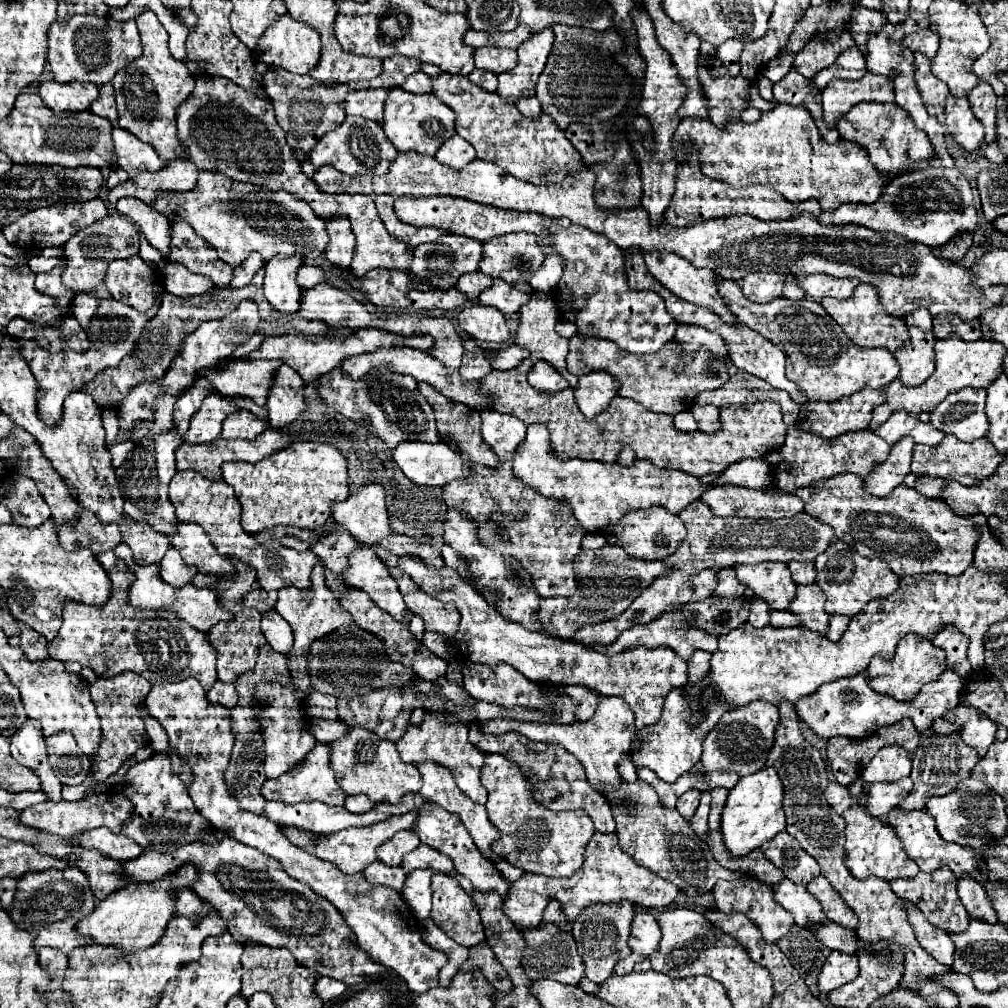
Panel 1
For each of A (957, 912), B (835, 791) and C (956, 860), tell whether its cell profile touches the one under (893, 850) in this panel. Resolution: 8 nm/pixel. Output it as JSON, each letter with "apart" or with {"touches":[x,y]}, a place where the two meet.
{"A":{"touches":[904,877]},"B":{"touches":[852,799]},"C":{"touches":[901,845]}}

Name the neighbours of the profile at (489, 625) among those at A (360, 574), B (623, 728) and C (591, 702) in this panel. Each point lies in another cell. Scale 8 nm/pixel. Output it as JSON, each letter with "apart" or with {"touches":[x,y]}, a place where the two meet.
{"A":{"touches":[378,558]},"B":{"touches":[628,705]},"C":{"touches":[587,687]}}

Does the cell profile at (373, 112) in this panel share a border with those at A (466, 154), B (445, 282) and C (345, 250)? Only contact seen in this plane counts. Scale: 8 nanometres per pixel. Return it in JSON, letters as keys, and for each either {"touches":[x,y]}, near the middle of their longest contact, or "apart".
{"A":"apart","B":"apart","C":"apart"}

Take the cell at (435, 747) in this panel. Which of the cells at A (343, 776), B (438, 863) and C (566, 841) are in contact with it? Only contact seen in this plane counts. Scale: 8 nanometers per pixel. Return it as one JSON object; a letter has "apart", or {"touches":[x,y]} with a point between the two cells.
{"A":{"touches":[402,758]},"B":"apart","C":{"touches":[481,779]}}

